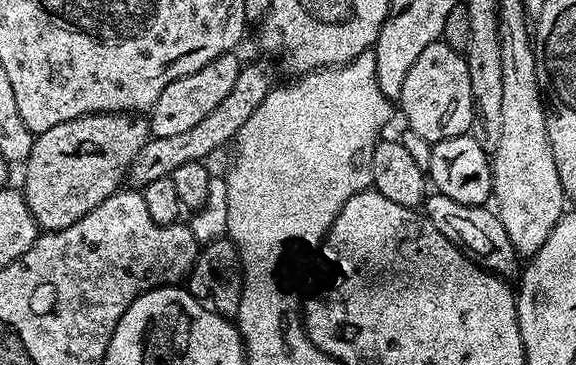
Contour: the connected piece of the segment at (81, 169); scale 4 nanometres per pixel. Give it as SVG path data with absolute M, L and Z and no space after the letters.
M139 113L82 115L73 117L73 121L61 121L61 125L53 125L53 129L45 129L45 133L35 136L33 149L29 149L29 157L21 167L21 190L35 224L44 232L48 232L69 229L73 221L81 221L85 213L97 209L101 201L105 201L124 186L133 161L150 138L151 124Z

